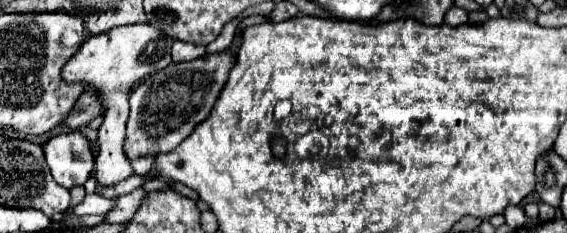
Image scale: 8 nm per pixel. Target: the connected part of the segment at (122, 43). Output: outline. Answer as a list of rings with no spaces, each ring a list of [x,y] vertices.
[[[125,25],[89,37],[67,61],[67,65],[63,65],[61,77],[69,83],[87,85],[87,89],[91,89],[103,105],[103,123],[99,127],[99,155],[95,159],[95,177],[99,185],[115,185],[133,175],[133,167],[123,155],[125,123],[129,117],[129,93],[141,79],[171,63],[171,45],[173,39],[151,25]]]

